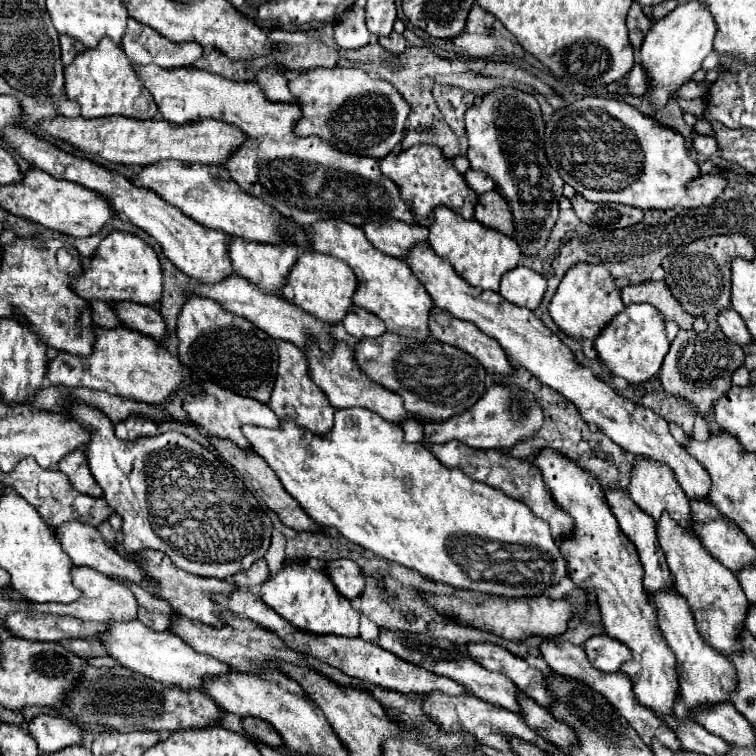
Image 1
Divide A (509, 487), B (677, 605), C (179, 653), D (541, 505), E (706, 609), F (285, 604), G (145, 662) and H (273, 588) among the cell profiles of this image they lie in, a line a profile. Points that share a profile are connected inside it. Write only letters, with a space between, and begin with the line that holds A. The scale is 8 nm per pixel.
A D
B
C G
E
F H

